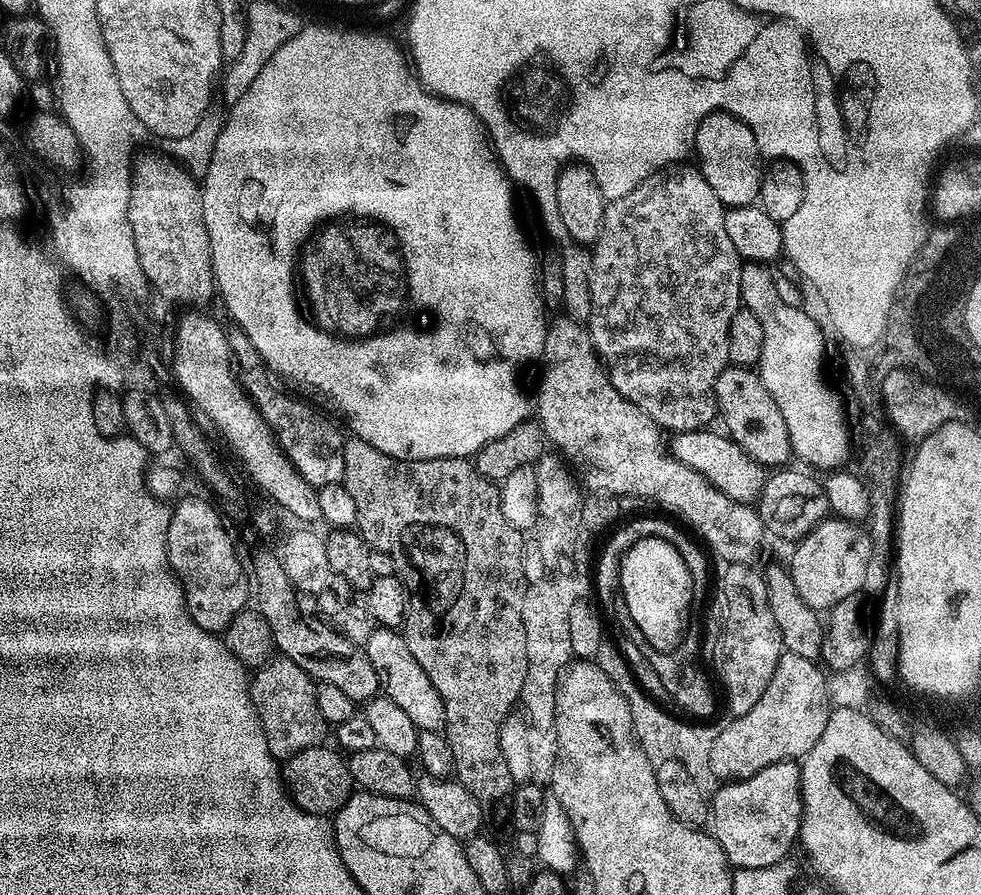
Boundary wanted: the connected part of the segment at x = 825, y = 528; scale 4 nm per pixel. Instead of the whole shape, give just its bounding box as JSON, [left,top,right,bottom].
[790,518,871,614]

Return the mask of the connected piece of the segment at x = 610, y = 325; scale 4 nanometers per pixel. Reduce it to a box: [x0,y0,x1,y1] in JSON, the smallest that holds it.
[586,166,742,433]

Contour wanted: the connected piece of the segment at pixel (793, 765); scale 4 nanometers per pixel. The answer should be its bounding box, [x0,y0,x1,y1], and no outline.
[710,760,804,870]

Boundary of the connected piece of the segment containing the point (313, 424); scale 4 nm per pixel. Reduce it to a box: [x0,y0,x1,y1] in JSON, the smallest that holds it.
[227,326,345,490]

